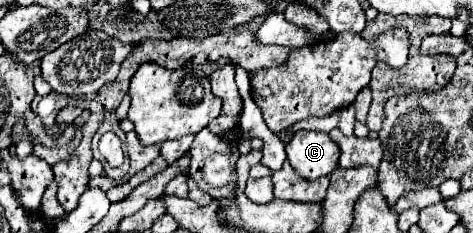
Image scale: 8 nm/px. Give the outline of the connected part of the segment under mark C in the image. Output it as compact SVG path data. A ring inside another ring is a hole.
M300 130L286 144L288 162L306 180L328 176L338 166L340 148L326 132Z

